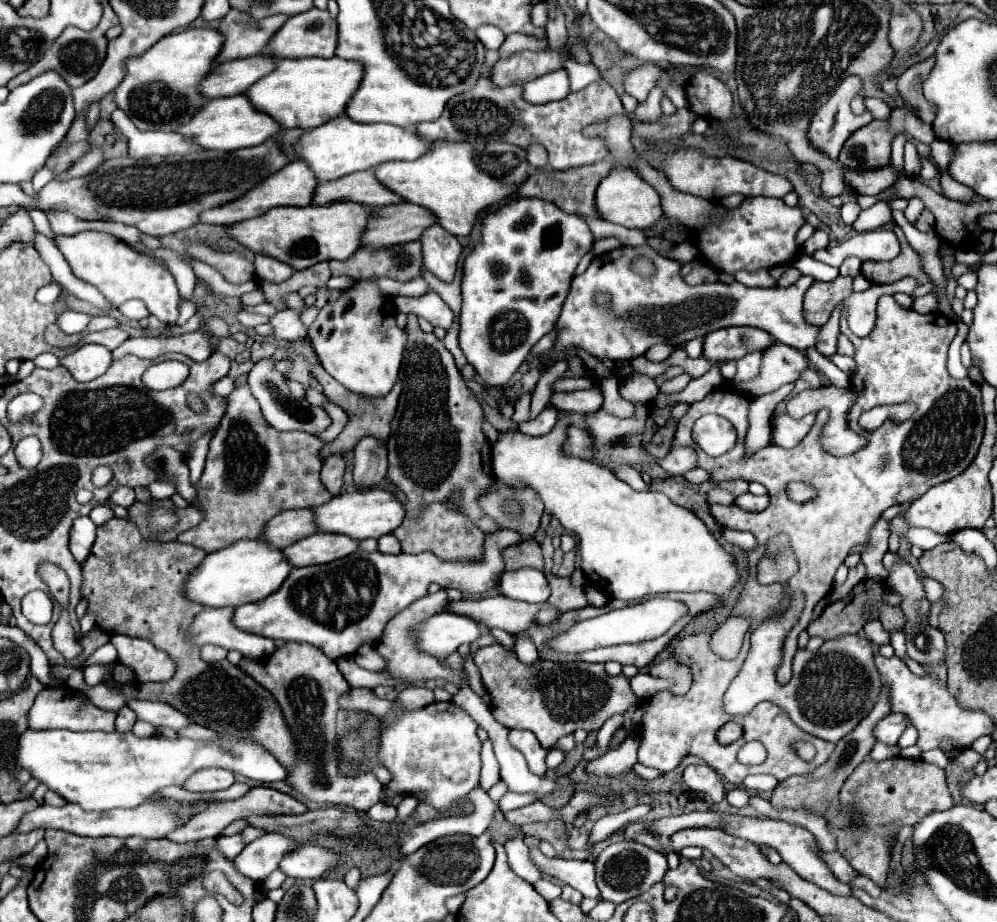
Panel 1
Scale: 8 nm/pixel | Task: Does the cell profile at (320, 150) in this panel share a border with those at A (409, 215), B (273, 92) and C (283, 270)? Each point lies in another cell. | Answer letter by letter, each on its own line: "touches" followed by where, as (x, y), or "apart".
A: apart
B: touches (326, 122)
C: apart

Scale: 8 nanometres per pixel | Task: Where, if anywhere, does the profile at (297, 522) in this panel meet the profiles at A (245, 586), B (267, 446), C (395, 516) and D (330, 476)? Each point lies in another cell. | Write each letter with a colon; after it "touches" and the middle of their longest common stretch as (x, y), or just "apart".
A: touches (271, 543)
B: touches (280, 512)
C: touches (314, 519)
D: apart

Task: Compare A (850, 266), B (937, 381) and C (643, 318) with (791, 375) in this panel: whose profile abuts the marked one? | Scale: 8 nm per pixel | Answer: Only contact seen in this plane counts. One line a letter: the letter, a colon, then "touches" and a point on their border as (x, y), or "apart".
A: apart
B: touches (743, 393)
C: touches (789, 346)

